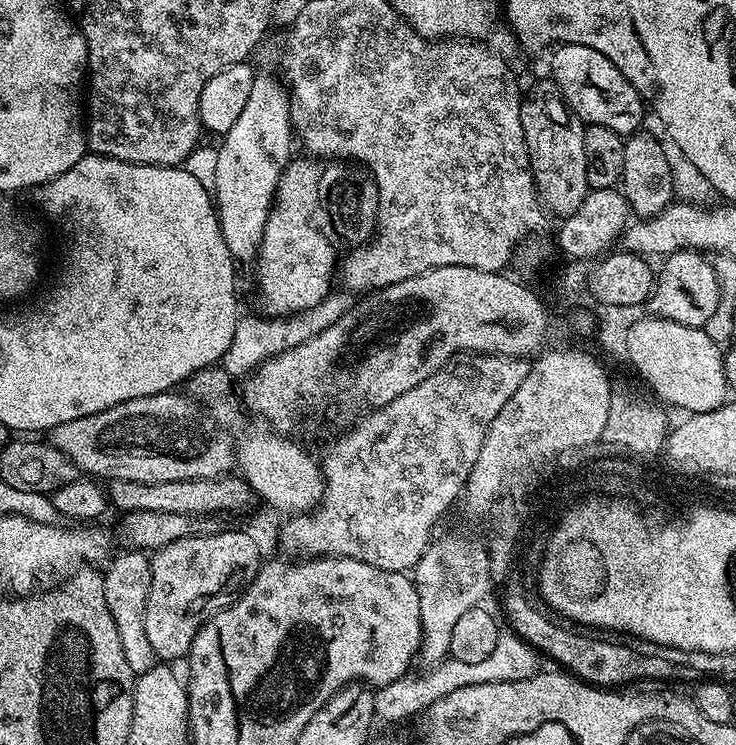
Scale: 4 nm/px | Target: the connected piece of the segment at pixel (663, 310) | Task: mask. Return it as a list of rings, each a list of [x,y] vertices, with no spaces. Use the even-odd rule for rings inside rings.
[[[681,250],[673,252],[661,264],[664,265],[660,270],[658,268],[652,293],[646,301],[647,311],[662,320],[678,322],[687,328],[707,329],[720,301],[720,280],[716,277],[715,263],[699,251]]]

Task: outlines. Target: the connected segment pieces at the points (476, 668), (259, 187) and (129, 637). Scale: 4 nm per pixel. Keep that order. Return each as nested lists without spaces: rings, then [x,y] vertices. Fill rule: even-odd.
[[[502,634],[498,638],[498,644],[494,646],[489,656],[482,662],[467,664],[451,658],[445,658],[439,664],[431,665],[421,676],[409,674],[390,682],[386,686],[375,689],[374,710],[377,721],[385,720],[388,724],[394,724],[398,720],[406,720],[410,716],[423,713],[438,698],[452,693],[454,690],[462,690],[462,686],[474,686],[482,682],[510,682],[530,678],[538,670],[538,656],[529,648],[519,636],[515,634]]]
[[[257,73],[241,117],[223,135],[213,189],[220,229],[233,259],[251,261],[259,252],[277,184],[292,158],[294,133],[289,118],[287,87],[270,74]]]
[[[131,550],[118,552],[107,561],[108,569],[103,569],[102,572],[106,606],[110,606],[110,618],[114,618],[114,626],[118,626],[118,638],[122,638],[122,650],[126,654],[126,662],[130,662],[132,672],[139,674],[150,670],[158,663],[154,649],[150,646],[150,638],[146,638],[146,598],[150,594],[152,561],[147,552]]]

